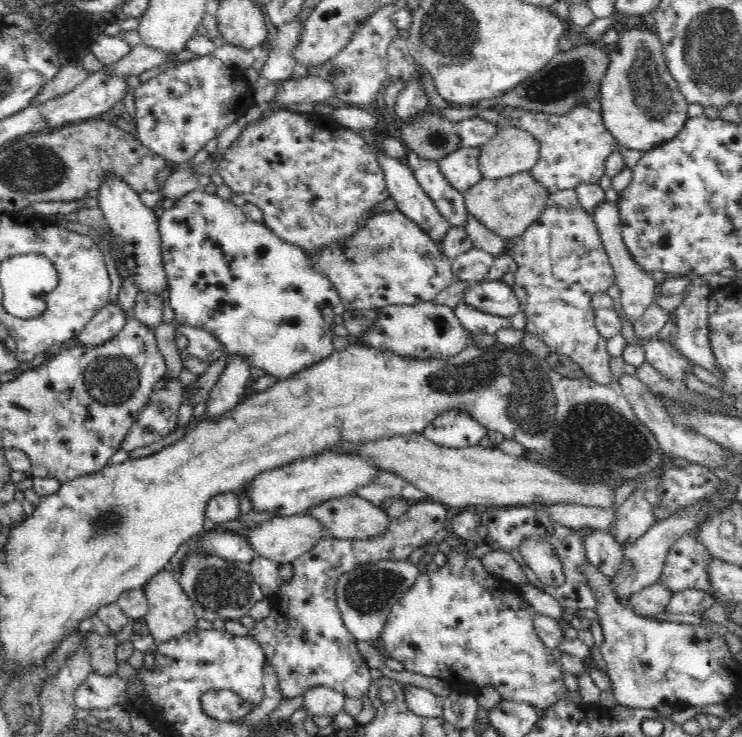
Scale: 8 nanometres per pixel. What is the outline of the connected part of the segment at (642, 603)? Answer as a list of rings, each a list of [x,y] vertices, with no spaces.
[[[662,581],[648,586],[632,595],[627,603],[638,615],[649,617],[668,610],[668,604],[675,593],[670,592]]]

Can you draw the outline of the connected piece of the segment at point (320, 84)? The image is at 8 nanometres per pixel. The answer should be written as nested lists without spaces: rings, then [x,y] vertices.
[[[310,75],[304,78],[292,78],[288,81],[280,81],[276,84],[277,93],[270,102],[270,110],[264,110],[260,121],[265,121],[274,116],[274,112],[288,112],[291,105],[302,103],[320,105],[329,103],[334,97],[333,84],[320,77]]]

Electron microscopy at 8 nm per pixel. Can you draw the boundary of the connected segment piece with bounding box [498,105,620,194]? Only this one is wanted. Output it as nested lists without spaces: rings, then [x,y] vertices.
[[[586,105],[570,109],[566,114],[556,115],[556,122],[532,122],[532,114],[512,107],[498,106],[498,112],[508,116],[514,127],[530,132],[539,141],[538,164],[531,169],[531,176],[550,194],[566,188],[578,187],[581,183],[598,183],[606,172],[606,162],[620,146],[603,124],[601,114]]]

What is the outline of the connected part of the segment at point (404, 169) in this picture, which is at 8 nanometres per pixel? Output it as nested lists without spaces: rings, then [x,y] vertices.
[[[376,149],[376,152],[380,167],[386,175],[387,190],[390,196],[396,200],[397,208],[402,211],[404,216],[413,220],[422,232],[429,234],[429,238],[440,247],[451,228],[450,223],[444,218],[443,214],[440,214],[434,201],[423,191],[409,166],[402,164],[400,160],[385,156],[384,153],[378,153],[378,149]]]

